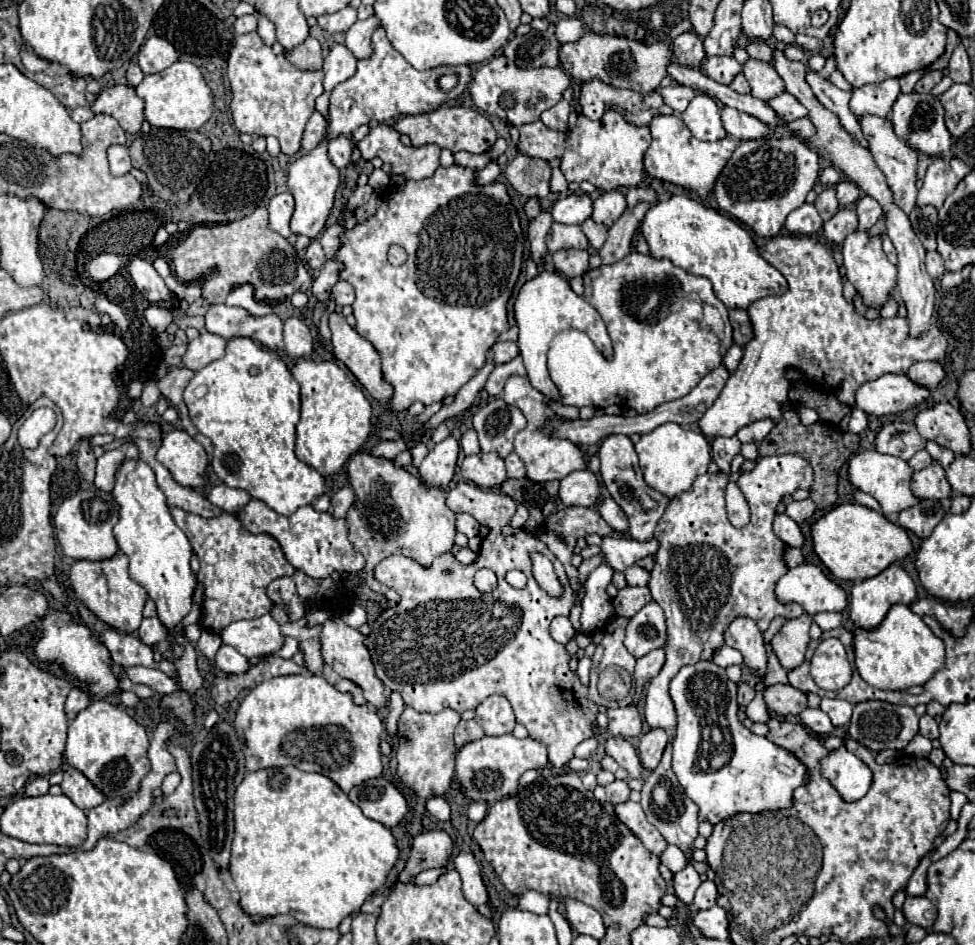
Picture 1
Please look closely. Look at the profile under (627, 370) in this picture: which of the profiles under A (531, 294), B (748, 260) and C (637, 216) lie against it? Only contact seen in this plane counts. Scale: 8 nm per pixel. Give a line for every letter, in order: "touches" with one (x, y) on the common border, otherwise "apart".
A: touches (590, 340)
B: touches (692, 274)
C: touches (619, 260)

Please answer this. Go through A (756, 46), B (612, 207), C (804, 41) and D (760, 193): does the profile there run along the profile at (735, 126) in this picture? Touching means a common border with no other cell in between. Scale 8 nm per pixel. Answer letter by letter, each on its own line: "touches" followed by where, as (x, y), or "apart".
A: apart
B: apart
C: apart
D: touches (755, 138)

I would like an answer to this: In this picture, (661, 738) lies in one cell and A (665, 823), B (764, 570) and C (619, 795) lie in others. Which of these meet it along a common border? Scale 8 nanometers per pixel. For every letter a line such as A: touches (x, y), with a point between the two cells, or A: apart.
A: touches (660, 759)
B: touches (661, 729)
C: apart

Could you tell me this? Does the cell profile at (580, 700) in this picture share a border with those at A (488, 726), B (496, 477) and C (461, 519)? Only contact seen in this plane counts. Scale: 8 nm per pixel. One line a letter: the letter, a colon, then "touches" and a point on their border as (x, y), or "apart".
A: touches (506, 698)
B: touches (481, 486)
C: touches (471, 515)

